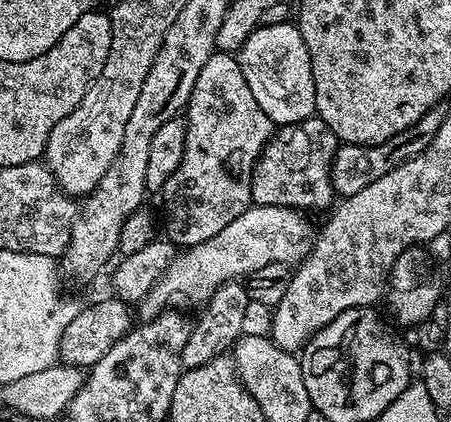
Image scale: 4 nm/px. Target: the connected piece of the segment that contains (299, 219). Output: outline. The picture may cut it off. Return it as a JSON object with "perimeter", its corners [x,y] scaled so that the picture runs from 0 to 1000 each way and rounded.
{"perimeter":[[[557,483],[530,514],[514,519],[488,557],[470,557],[470,566],[452,576],[406,588],[388,607],[346,680],[337,680],[337,690],[328,690],[324,706],[310,716],[315,751],[350,751],[373,727],[421,737],[428,723],[455,725],[494,673],[543,661],[559,642],[594,633],[594,623],[659,630],[678,616],[701,564],[701,533],[696,543],[694,528],[678,514],[685,512],[665,495]]]}

